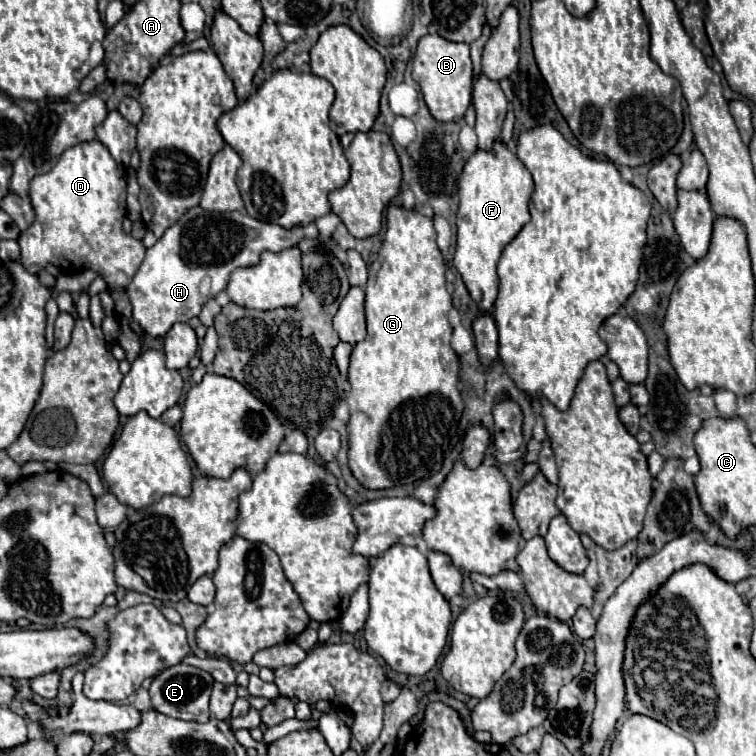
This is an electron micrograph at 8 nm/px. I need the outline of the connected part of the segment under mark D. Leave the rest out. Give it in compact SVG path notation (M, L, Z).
M95 139L95 141L79 143L67 149L49 173L37 175L31 181L29 197L33 201L35 221L29 229L21 231L17 239L21 247L21 265L29 273L37 275L47 265L57 265L69 273L75 273L87 267L101 273L109 289L115 289L115 291L127 289L127 285L131 283L131 277L135 275L135 271L139 269L145 257L146 249L141 240L133 239L121 229L125 219L125 171L117 165L117 161L111 157L111 153L103 143Z

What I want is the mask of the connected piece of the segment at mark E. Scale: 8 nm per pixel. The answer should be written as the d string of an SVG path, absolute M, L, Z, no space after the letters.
M185 663L173 665L167 671L159 673L155 677L155 681L151 683L151 687L149 687L151 707L155 711L165 713L165 715L175 717L175 719L207 723L209 721L209 697L213 691L213 683L215 683L215 679L211 677L211 673L207 673L199 667L191 667Z

